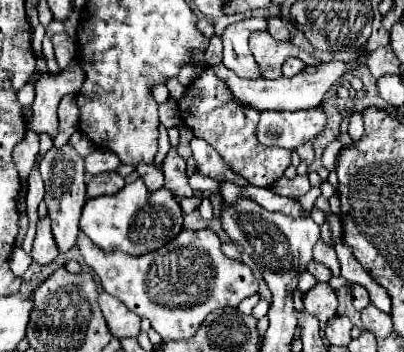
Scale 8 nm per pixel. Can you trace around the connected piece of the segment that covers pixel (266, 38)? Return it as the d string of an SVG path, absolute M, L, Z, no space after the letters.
M255 31L249 37L249 49L265 79L277 79L287 57L302 59L306 66L319 65L318 59L295 47L291 41L275 41L267 31Z

